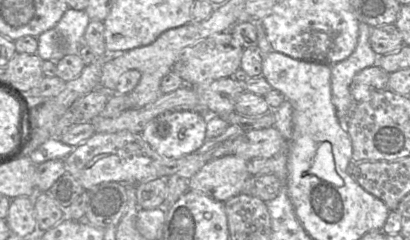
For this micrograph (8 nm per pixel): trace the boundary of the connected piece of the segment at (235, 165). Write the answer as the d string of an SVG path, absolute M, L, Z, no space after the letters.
M228 154L206 163L189 179L189 190L225 203L241 193L249 177L248 161Z

